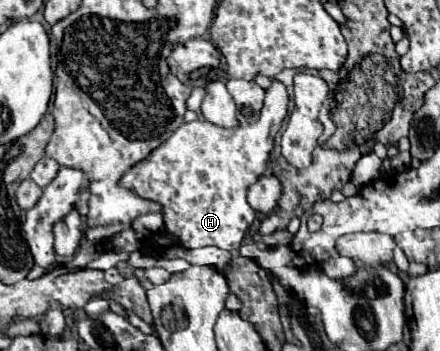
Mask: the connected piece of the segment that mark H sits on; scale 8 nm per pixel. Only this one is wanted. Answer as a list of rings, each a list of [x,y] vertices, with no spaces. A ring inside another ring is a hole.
[[[273,78],[261,118],[255,124],[221,128],[203,118],[187,122],[163,146],[155,148],[147,160],[131,168],[123,176],[123,186],[163,204],[165,228],[179,236],[185,248],[211,244],[229,252],[237,250],[255,220],[255,210],[247,204],[247,190],[267,168],[273,138],[287,114],[287,104],[285,84]]]

